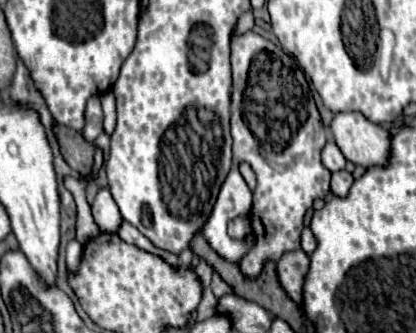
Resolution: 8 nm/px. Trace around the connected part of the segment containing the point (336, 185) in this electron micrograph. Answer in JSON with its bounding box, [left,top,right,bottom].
[330,170,354,198]

